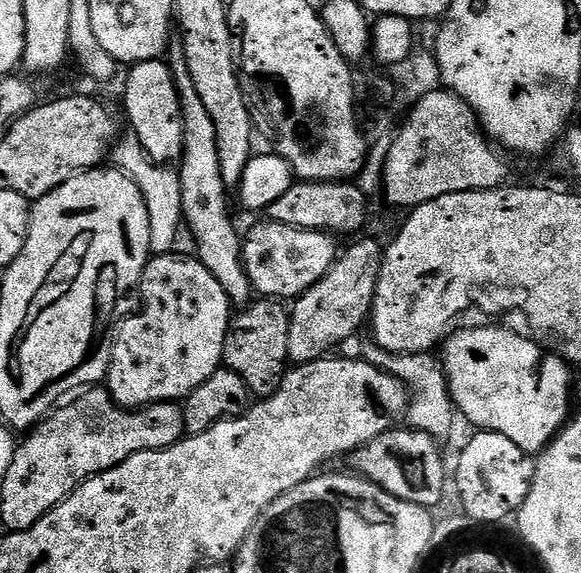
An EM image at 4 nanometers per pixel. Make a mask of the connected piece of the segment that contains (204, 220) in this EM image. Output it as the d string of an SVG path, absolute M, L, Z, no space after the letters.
M175 43L169 49L171 75L178 89L182 111L182 155L177 172L181 183L182 220L189 227L195 241L196 260L209 271L217 283L224 288L232 306L246 306L253 297L251 280L244 270L242 259L242 236L238 234L227 209L227 193L229 187L224 183L221 167L218 162L216 131L213 119L205 108L197 89L189 75L189 67L185 59L182 44Z

